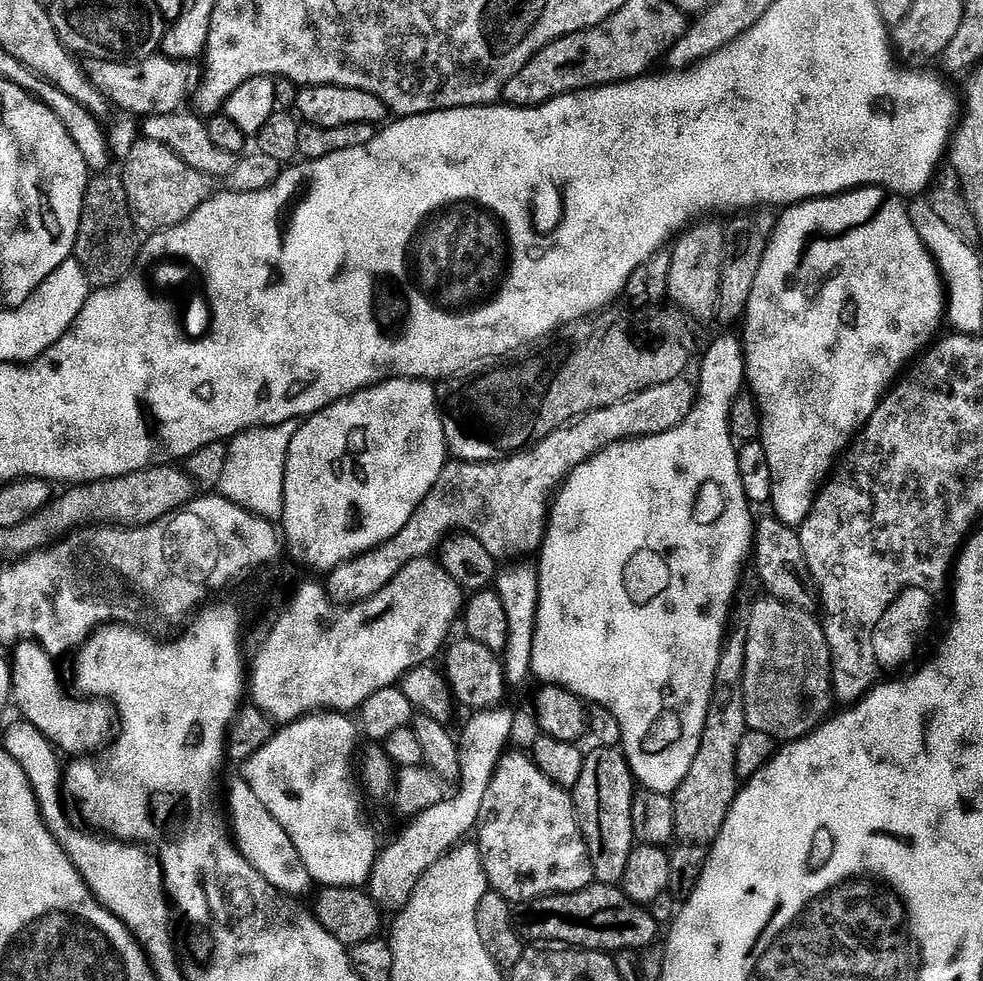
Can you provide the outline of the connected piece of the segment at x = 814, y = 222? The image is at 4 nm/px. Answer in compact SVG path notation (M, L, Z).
M875 186L853 188L841 192L838 196L805 200L785 207L779 213L776 229L772 231L772 236L768 240L768 249L762 258L762 266L758 266L758 278L754 278L754 290L750 294L746 313L748 321L744 324L744 332L742 331L746 384L749 389L752 387L751 395L755 397L759 405L761 416L759 439L766 450L766 458L770 458L770 474L772 475L770 508L777 520L793 526L804 523L822 485L829 479L830 469L837 463L838 457L851 445L860 429L867 424L880 401L893 387L897 377L909 367L910 362L917 359L921 350L927 349L933 343L937 335L935 332L940 328L940 320L942 324L945 298L946 293L940 272L924 244L923 236L920 236L919 230L916 229L916 224L909 212L909 205L895 192Z

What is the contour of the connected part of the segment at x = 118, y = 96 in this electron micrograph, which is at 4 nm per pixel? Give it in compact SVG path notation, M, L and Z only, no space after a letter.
M163 54L147 56L139 62L121 62L119 60L101 60L87 69L87 75L94 87L111 102L130 114L147 118L158 114L179 112L185 107L184 99L191 97L192 86L191 63L180 58Z

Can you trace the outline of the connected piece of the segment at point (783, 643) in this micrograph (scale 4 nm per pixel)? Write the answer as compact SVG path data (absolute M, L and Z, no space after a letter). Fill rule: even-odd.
M765 595L748 616L748 636L743 637L742 703L749 729L770 734L777 742L800 740L817 727L833 711L832 659L824 626L803 607Z

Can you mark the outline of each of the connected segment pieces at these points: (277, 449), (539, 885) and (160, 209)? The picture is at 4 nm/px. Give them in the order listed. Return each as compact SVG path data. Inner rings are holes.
M297 421L282 422L275 428L250 428L231 441L224 467L218 473L219 495L255 512L271 522L284 514L284 475L290 442L294 442L292 428Z
M505 751L496 767L494 778L490 782L490 790L486 790L486 798L482 802L482 810L480 811L480 821L478 823L478 845L480 847L482 862L485 864L485 872L488 875L488 882L491 891L496 892L499 896L505 896L510 902L527 902L536 899L537 896L551 896L553 892L577 892L583 888L588 888L593 884L594 877L592 874L592 863L590 862L590 854L588 847L584 841L584 835L580 829L580 823L576 817L576 805L573 804L569 789L559 788L554 781L546 778L546 774L542 774L542 770L532 760L531 755L520 752Z
M138 139L130 154L122 160L122 166L128 205L137 229L144 234L165 232L186 222L186 218L214 194L213 177L194 170L194 166L186 166L178 154L153 140Z

